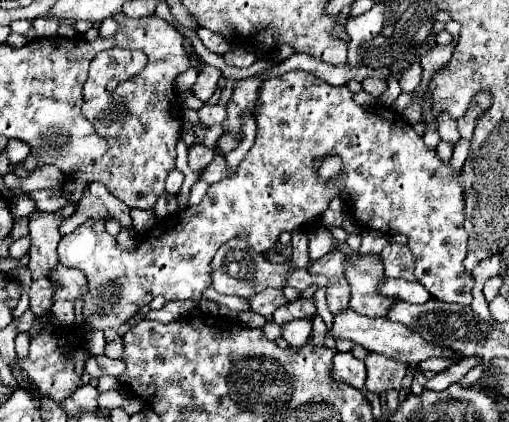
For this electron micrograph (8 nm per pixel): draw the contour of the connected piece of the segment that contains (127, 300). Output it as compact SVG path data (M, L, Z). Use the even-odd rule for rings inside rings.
M291 70L283 76L265 80L259 88L259 100L253 112L257 122L255 144L247 152L237 174L219 184L211 184L199 205L185 209L181 218L169 216L165 226L151 230L133 250L123 250L117 244L117 238L105 230L103 220L87 220L75 232L61 237L57 248L59 263L67 268L77 268L87 276L87 288L81 298L85 322L73 324L81 340L97 330L105 332L105 342L117 340L119 326L159 294L165 300L201 300L201 292L211 284L211 260L221 244L239 236L247 240L255 252L265 252L275 246L283 230L306 229L304 226L323 214L331 198L341 192L349 196L349 206L351 210L357 210L357 220L361 220L365 228L387 236L405 234L409 238L409 250L419 260L419 264L415 264L415 278L433 298L463 306L471 304L473 278L469 278L463 268L463 258L467 254L463 184L459 174L453 172L449 164L441 162L435 150L423 144L423 138L403 116L383 106L357 106L345 84L329 86L303 70ZM331 150L343 158L343 178L341 186L329 188L327 182L313 172L313 160L327 156Z

